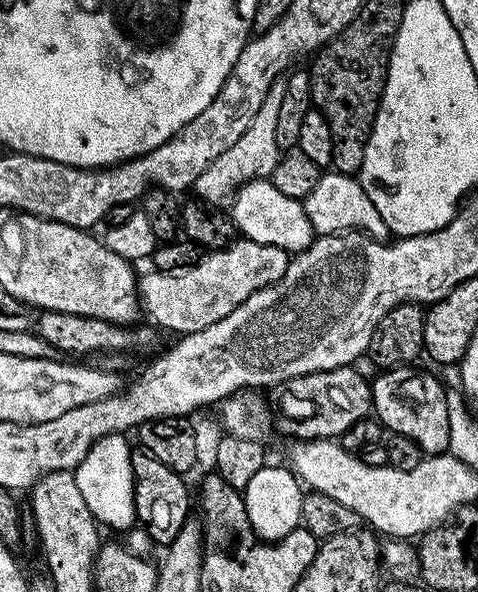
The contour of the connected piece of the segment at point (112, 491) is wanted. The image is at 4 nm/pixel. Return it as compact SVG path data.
M122 434L107 435L104 439L98 439L73 472L77 481L77 489L81 489L81 497L85 497L85 505L89 505L93 517L104 528L107 526L131 529L137 523L135 494L133 493L133 469L131 468L133 447L123 439L126 438Z

